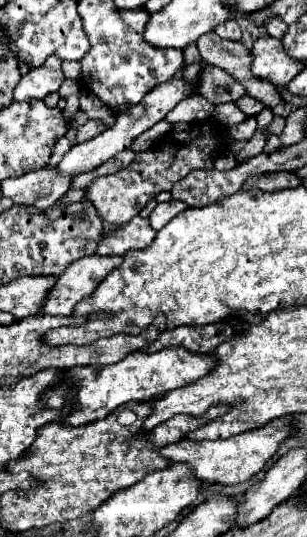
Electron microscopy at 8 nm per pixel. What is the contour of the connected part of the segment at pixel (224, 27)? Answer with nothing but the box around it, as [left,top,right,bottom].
[214,19,242,41]

